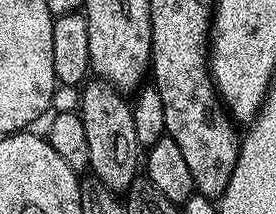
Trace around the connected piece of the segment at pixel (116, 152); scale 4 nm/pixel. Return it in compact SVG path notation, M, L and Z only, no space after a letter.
M93 78L80 89L81 108L79 115L83 131L87 133L88 171L103 182L112 192L124 194L139 176L139 161L142 149L137 149L137 124L124 95L112 84L100 78Z

